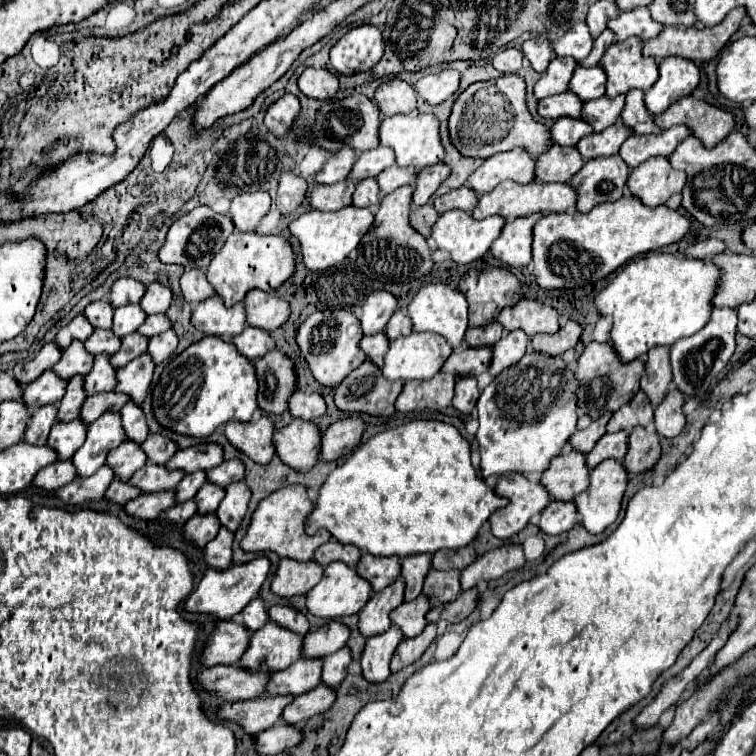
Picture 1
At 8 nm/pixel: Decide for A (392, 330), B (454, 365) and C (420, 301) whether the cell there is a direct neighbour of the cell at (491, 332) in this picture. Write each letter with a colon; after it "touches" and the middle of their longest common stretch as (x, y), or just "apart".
A: apart
B: touches (478, 346)
C: touches (464, 335)

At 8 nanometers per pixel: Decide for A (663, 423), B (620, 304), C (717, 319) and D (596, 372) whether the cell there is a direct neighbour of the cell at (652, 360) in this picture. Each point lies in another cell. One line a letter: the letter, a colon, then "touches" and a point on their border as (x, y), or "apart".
A: touches (664, 397)
B: touches (654, 347)
C: touches (670, 366)
D: touches (644, 373)

